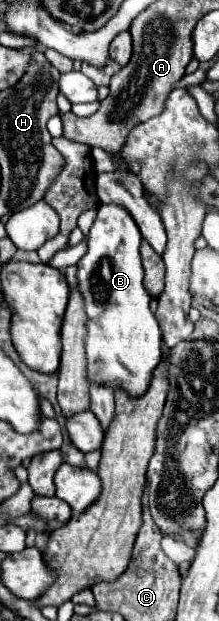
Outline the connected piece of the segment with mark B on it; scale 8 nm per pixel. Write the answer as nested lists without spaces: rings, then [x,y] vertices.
[[[101,204],[97,210],[97,218],[91,226],[87,238],[89,250],[77,264],[77,280],[79,290],[85,300],[85,312],[89,318],[87,324],[87,370],[89,380],[105,382],[111,388],[123,388],[131,396],[141,396],[151,380],[153,368],[161,360],[161,330],[157,318],[149,310],[149,292],[143,286],[143,264],[141,264],[141,234],[131,214],[115,204]]]

